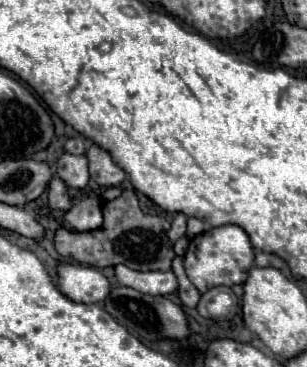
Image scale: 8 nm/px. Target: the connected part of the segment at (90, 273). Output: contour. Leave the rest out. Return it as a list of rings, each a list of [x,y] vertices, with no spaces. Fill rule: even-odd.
[[[59,264],[59,290],[75,302],[103,302],[109,292],[109,280],[91,266]]]

